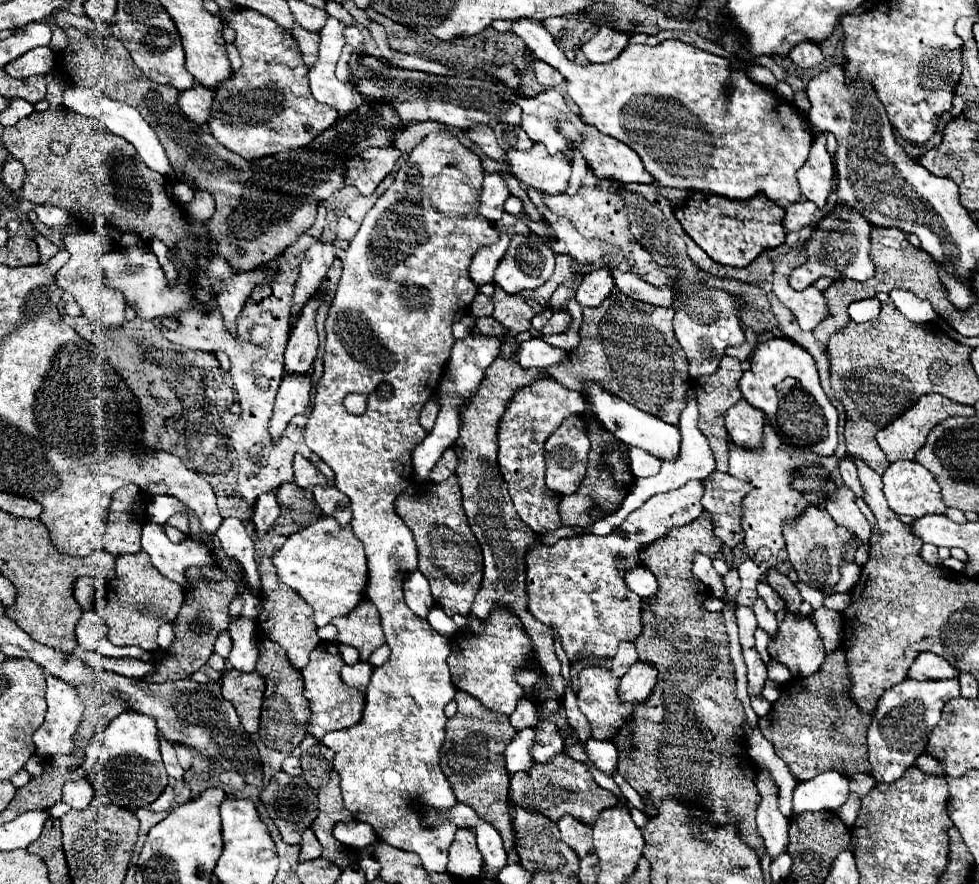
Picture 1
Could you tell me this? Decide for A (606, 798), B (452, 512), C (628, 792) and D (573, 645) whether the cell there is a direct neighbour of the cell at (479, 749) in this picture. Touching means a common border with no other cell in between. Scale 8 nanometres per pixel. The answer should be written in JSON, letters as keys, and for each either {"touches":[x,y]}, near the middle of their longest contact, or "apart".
{"A":{"touches":[509,791]},"B":"apart","C":"apart","D":"apart"}

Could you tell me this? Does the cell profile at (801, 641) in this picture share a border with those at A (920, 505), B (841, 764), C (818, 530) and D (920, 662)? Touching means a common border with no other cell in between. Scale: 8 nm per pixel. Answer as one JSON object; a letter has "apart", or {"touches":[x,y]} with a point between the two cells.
{"A":"apart","B":{"touches":[814,673]},"C":"apart","D":"apart"}

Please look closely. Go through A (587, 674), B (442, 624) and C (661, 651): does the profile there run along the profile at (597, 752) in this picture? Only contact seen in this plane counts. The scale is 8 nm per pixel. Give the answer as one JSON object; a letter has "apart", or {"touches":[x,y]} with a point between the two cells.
{"A":{"touches":[599,740]},"B":"apart","C":{"touches":[618,757]}}

